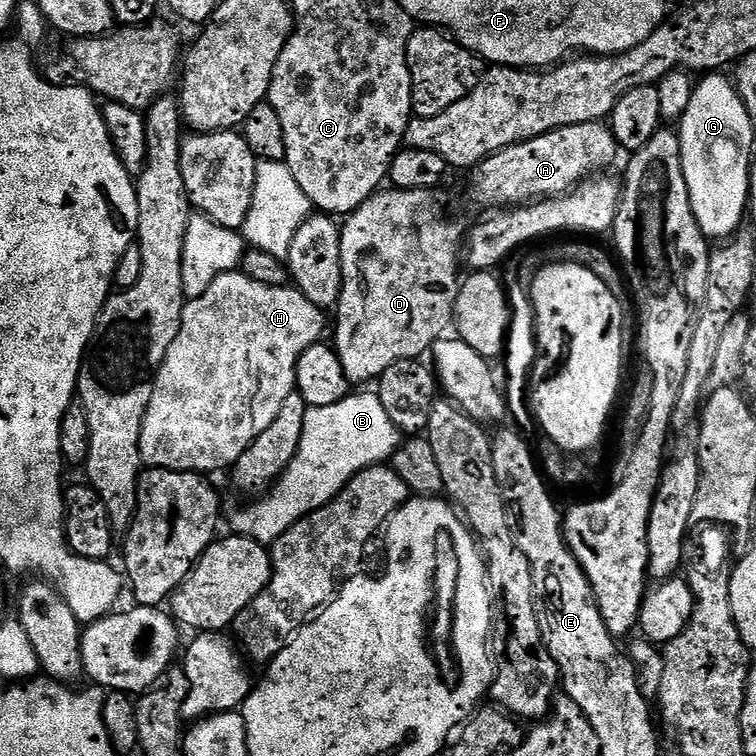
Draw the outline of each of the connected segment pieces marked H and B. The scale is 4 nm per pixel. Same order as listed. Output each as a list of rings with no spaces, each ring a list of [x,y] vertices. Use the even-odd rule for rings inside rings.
[[[243,270],[224,272],[218,278],[214,278],[214,282],[210,282],[210,290],[206,290],[206,294],[185,303],[178,334],[174,338],[174,342],[170,342],[170,350],[166,350],[166,358],[160,369],[156,371],[156,381],[152,383],[154,394],[150,394],[150,406],[146,406],[146,418],[142,422],[141,461],[149,469],[164,468],[166,471],[211,474],[210,472],[216,472],[219,468],[231,469],[237,458],[248,449],[250,442],[254,442],[254,438],[258,438],[258,434],[262,434],[262,430],[266,430],[266,426],[270,426],[270,422],[274,422],[274,418],[278,418],[278,410],[282,410],[282,402],[286,402],[286,398],[290,398],[290,394],[296,391],[298,358],[302,358],[302,354],[306,350],[310,350],[310,346],[319,344],[325,339],[324,316],[326,316],[325,309],[314,306],[314,302],[310,302],[310,298],[306,298],[306,294],[302,294],[295,286],[289,286],[287,283],[258,282],[247,276]]]
[[[356,390],[334,406],[309,408],[306,426],[302,426],[302,442],[294,462],[286,466],[270,491],[240,508],[232,516],[231,531],[238,536],[254,538],[254,542],[271,546],[294,522],[311,516],[314,510],[329,504],[362,470],[391,461],[402,443],[402,433],[386,415],[375,391]]]

